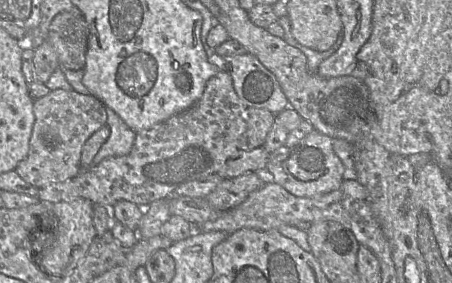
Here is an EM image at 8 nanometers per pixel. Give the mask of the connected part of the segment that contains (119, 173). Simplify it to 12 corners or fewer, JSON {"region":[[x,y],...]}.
{"region":[[219,70],[201,98],[41,202],[145,208],[217,174],[247,105]]}

